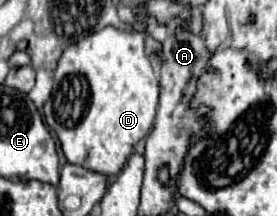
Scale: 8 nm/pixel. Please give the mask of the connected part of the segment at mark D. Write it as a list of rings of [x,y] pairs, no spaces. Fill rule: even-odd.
[[[106,26],[64,50],[54,72],[52,96],[44,104],[44,118],[56,132],[62,152],[70,164],[78,164],[106,176],[116,176],[124,168],[128,156],[134,152],[134,146],[152,130],[158,94],[160,78],[152,68],[152,60],[144,54],[144,36]]]

